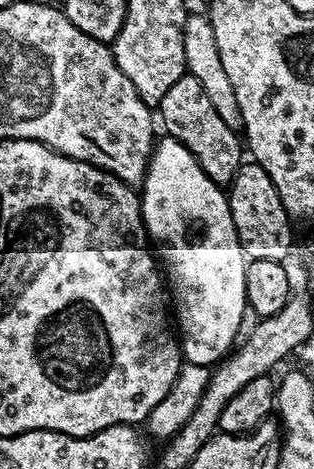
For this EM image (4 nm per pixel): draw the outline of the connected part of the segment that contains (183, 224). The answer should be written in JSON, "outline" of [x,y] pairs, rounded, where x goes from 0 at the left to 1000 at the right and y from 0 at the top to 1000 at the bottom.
{"outline":[[[522,288],[497,305],[468,356],[468,377],[449,394],[455,480],[468,484],[468,507],[487,522],[497,548],[516,557],[513,571],[564,684],[564,716],[576,727],[583,765],[599,776],[694,778],[739,748],[752,731],[748,714],[774,691],[774,665],[790,663],[780,635],[790,552],[761,520],[723,420],[726,412],[675,388],[666,371],[640,362],[627,337],[615,337],[615,328],[602,328],[576,303]]]}

